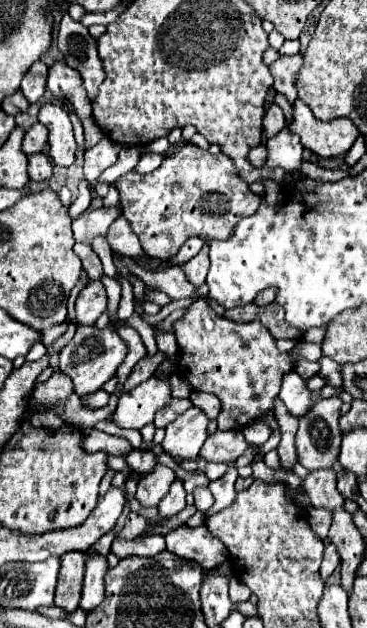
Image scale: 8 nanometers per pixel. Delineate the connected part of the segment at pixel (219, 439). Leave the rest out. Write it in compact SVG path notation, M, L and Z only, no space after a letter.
M216 431L216 433L208 435L208 439L200 451L200 457L206 461L214 461L214 463L222 463L222 461L234 463L244 453L246 447L248 447L248 443L240 431L238 433Z

